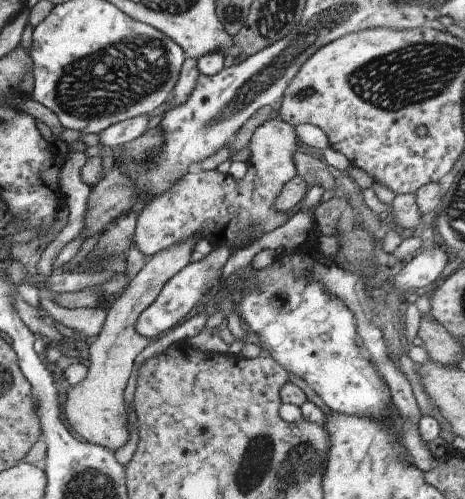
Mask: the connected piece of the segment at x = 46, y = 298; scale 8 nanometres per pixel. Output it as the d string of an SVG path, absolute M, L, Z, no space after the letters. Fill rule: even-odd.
M48 288L38 289L40 292L40 307L54 321L74 329L87 336L91 341L99 335L107 316L107 310L102 307L62 308L54 302L54 292ZM86 333L86 334L85 334Z

